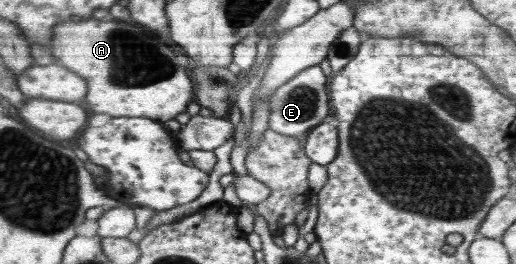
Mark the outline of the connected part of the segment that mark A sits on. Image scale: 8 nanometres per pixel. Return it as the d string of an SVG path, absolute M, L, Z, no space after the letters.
M111 17L66 22L58 24L58 28L54 30L54 38L47 46L52 48L52 55L60 56L59 64L86 80L88 86L85 97L88 108L96 114L107 114L111 117L144 117L164 124L186 112L188 104L194 101L192 79L186 73L186 69L176 61L176 54L170 49L169 41L162 33L144 24Z

